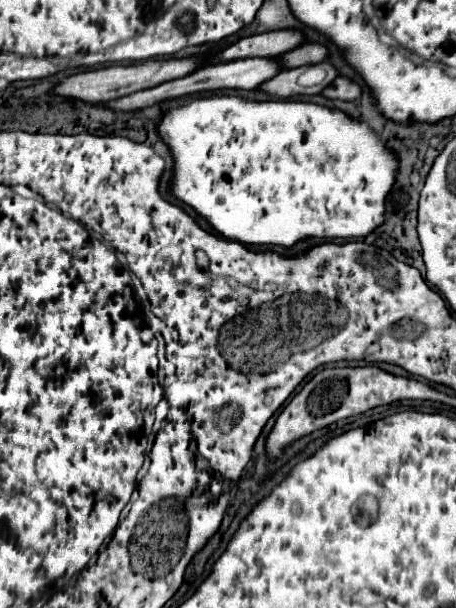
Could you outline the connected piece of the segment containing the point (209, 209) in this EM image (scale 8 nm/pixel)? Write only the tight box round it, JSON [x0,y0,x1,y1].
[157,95,399,247]

